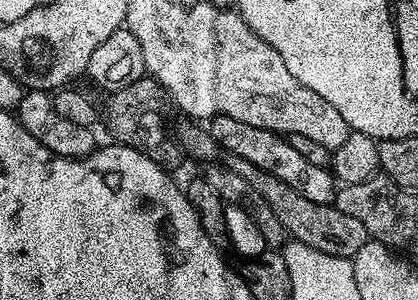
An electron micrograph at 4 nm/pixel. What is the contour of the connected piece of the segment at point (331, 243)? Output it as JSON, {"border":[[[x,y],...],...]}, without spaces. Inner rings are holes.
{"border":[[[228,157],[225,165],[227,169],[237,172],[237,176],[245,176],[245,180],[249,180],[249,184],[261,192],[265,204],[273,208],[273,216],[281,220],[284,231],[294,241],[309,244],[309,248],[317,248],[317,252],[329,252],[329,256],[352,259],[369,239],[365,224],[361,224],[354,216],[345,216],[345,212],[341,212],[335,205],[313,204],[313,200],[301,196],[297,188],[285,184],[283,180],[277,180],[272,174],[266,174],[240,158]]]}

